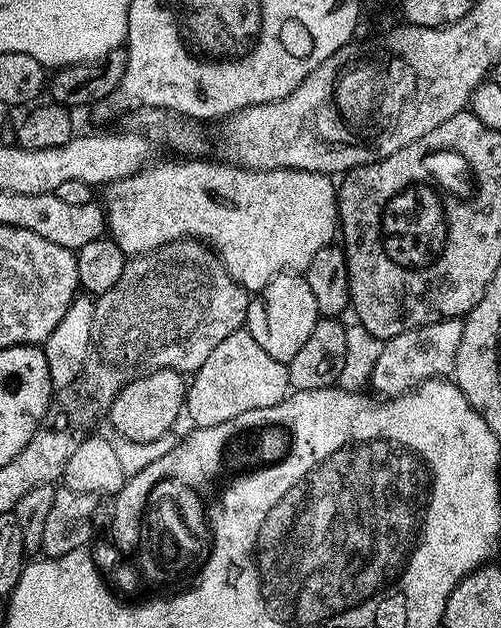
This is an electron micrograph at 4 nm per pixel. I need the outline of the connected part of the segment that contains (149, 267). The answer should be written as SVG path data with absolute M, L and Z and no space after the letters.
M174 241L156 253L130 258L117 284L109 287L109 291L98 294L94 302L91 346L77 380L80 395L87 400L89 408L107 411L116 395L133 383L133 379L147 377L162 369L193 375L228 335L244 328L250 302L247 290L228 275L219 258L201 241Z

